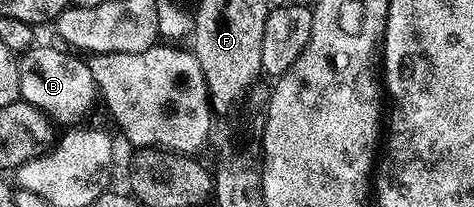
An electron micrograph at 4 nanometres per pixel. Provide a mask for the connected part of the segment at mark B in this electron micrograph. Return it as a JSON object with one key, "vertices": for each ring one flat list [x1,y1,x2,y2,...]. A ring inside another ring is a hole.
{"vertices":[[38,43,17,58,18,95,21,100,46,114,51,122,59,126,62,124,62,127,74,127,81,122,78,120,85,115,90,100,98,97,98,85,92,79,89,64,81,56,62,49]]}

